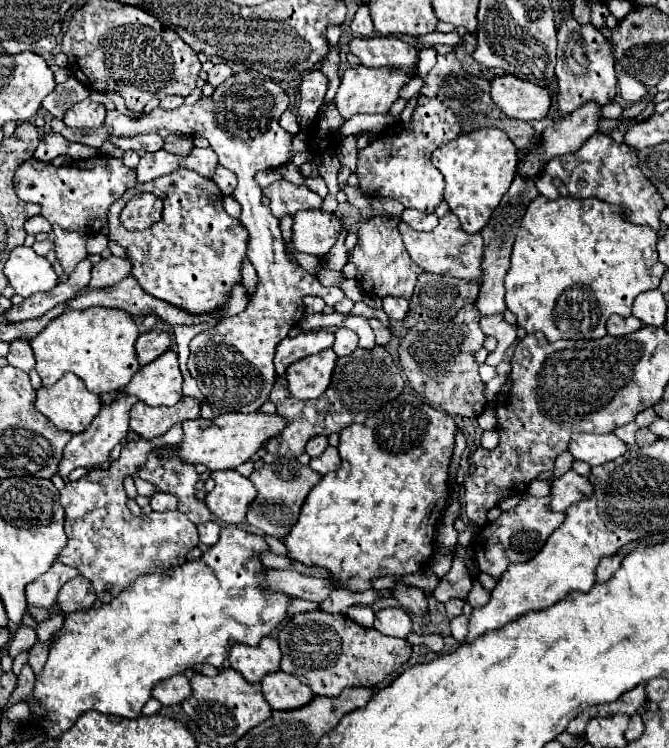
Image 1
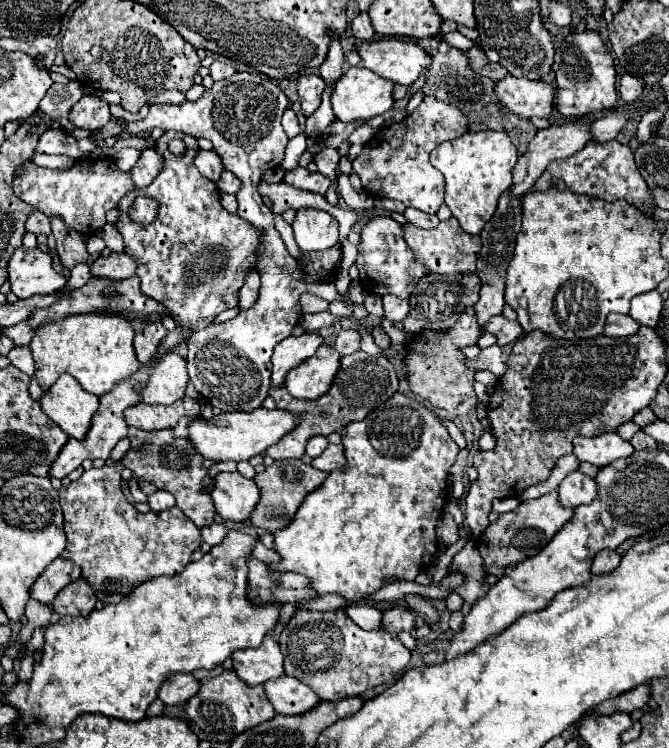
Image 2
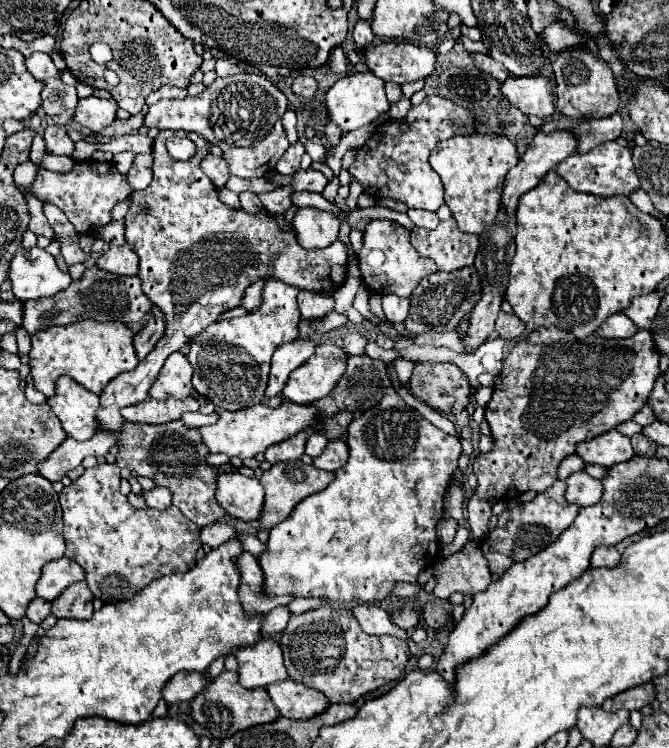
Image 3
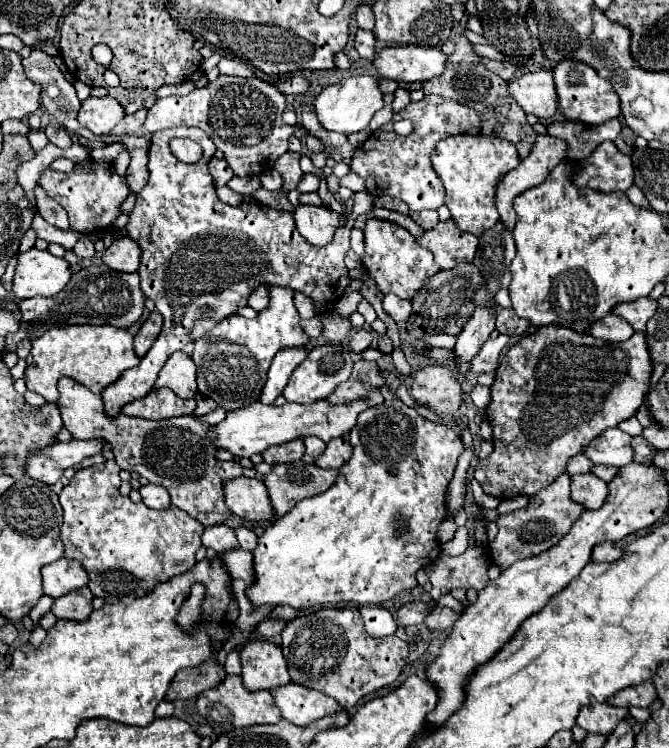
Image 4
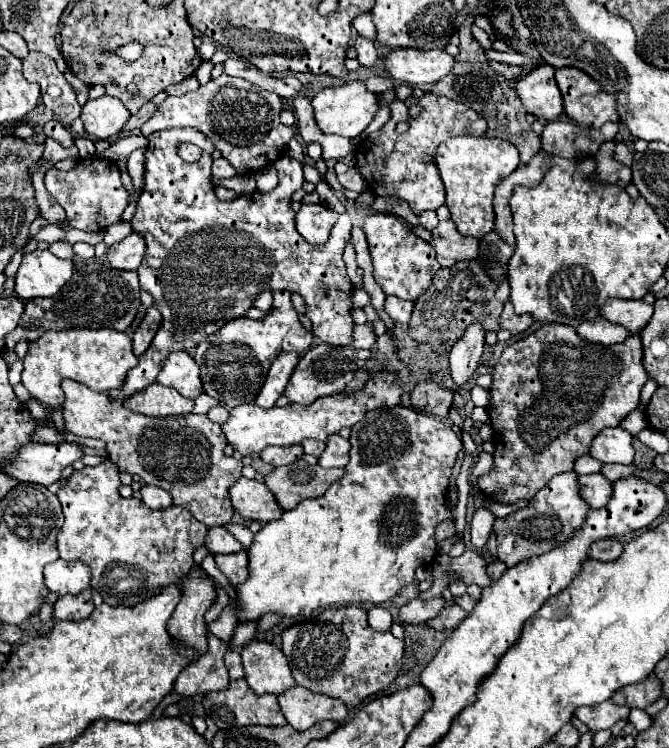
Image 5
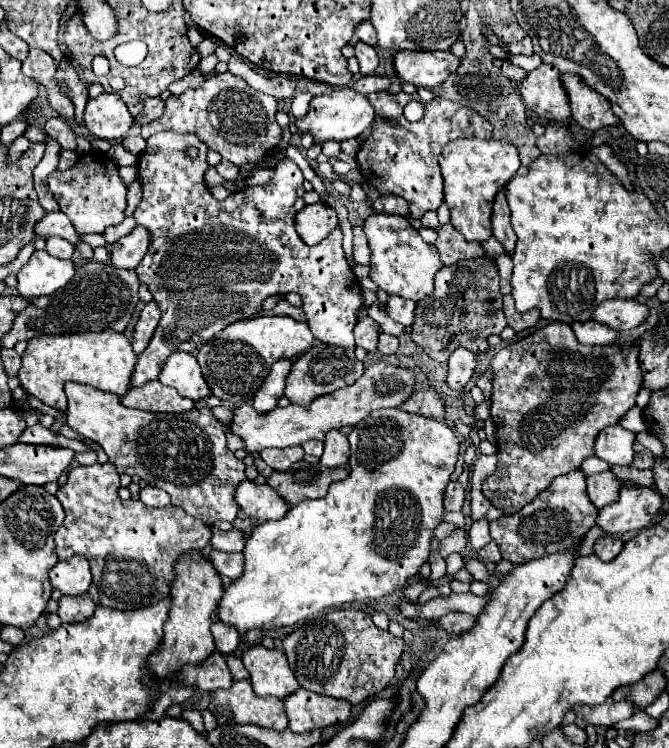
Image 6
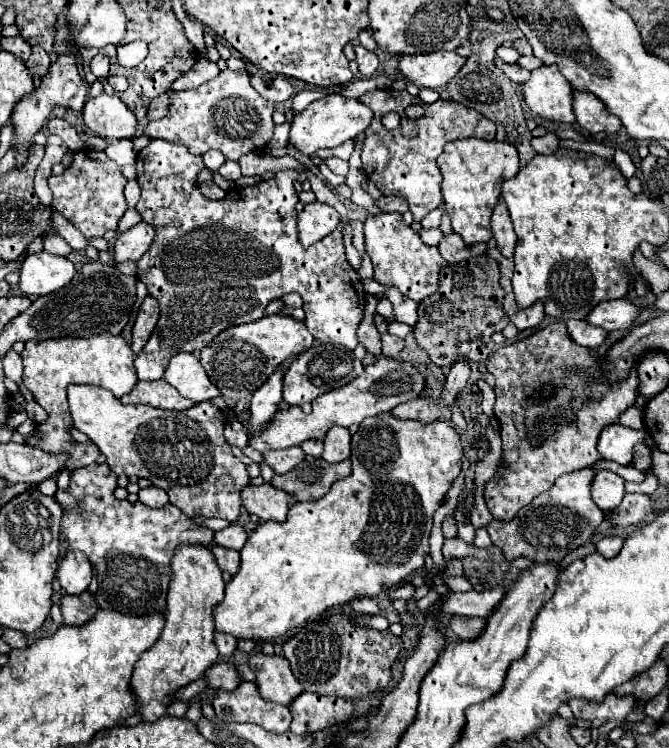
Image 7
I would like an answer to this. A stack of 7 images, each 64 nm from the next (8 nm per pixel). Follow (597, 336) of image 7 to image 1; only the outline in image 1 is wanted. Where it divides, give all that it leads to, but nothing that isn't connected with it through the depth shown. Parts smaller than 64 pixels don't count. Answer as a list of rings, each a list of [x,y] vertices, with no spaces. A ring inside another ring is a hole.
[[[610,316],[608,320],[608,334],[612,336],[626,336],[632,334],[636,330],[640,330],[644,324],[640,324],[640,320],[636,320],[634,316]]]

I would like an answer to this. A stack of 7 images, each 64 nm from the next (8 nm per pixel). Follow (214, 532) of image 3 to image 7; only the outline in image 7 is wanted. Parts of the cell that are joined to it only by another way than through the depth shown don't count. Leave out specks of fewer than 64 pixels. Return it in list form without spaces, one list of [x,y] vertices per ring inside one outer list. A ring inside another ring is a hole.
[[[230,524],[226,530],[216,532],[214,534],[214,542],[222,548],[230,548],[230,550],[242,550],[242,546],[246,544],[246,530],[238,524]]]

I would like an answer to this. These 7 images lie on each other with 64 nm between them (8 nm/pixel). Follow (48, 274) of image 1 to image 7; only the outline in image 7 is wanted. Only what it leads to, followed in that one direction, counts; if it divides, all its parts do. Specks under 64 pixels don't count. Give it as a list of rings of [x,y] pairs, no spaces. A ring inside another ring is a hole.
[[[42,250],[26,258],[18,286],[24,296],[42,296],[64,288],[74,274],[74,264],[68,258],[52,256]]]

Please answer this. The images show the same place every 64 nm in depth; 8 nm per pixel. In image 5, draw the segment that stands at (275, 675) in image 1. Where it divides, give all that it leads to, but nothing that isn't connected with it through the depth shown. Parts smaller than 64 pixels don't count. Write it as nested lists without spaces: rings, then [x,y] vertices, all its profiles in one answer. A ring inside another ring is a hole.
[[[294,686],[288,692],[282,692],[278,696],[278,704],[288,724],[296,730],[306,730],[328,718],[344,722],[348,716],[348,710],[340,700],[316,694],[304,686]]]

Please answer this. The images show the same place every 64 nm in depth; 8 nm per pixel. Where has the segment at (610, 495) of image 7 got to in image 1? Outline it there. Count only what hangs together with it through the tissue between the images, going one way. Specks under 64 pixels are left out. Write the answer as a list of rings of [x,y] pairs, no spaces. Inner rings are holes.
[[[568,470],[564,476],[550,478],[550,508],[552,512],[562,512],[570,504],[578,502],[582,496],[592,494],[592,484],[588,478]]]

